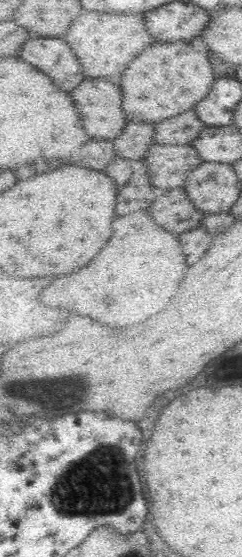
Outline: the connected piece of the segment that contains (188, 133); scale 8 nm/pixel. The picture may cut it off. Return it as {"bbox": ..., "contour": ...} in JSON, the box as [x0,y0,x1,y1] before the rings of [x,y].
{"bbox":[154,109,206,145],"contour":[[[194,109],[162,120],[154,126],[154,142],[164,145],[190,145],[206,126],[199,121]]]}

